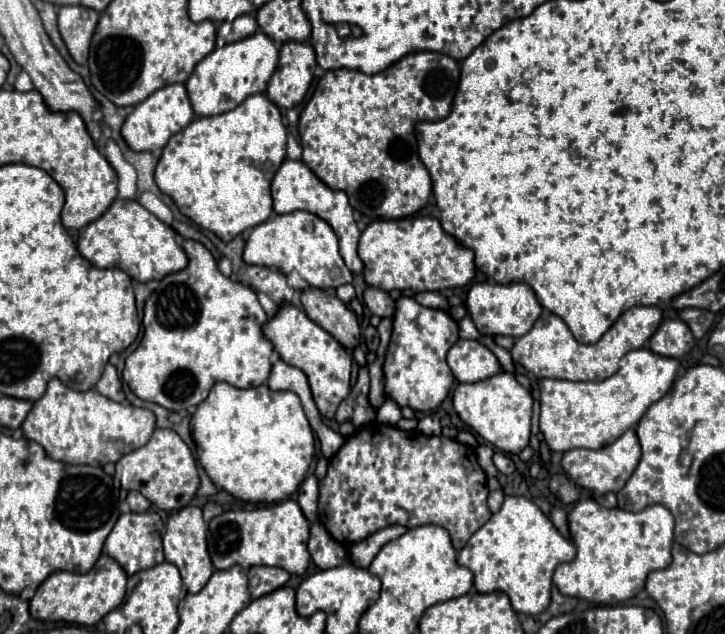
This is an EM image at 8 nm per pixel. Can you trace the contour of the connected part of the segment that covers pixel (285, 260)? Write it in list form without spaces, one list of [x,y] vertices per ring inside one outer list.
[[[309,211],[273,215],[265,223],[257,225],[251,231],[251,237],[247,239],[243,261],[251,265],[275,267],[283,273],[297,271],[311,287],[319,287],[319,289],[329,289],[329,287],[337,289],[339,285],[353,281],[353,273],[345,267],[339,255],[337,235],[333,233],[331,225]]]

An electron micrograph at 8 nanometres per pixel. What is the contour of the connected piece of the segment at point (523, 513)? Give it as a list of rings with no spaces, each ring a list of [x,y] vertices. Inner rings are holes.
[[[511,495],[505,497],[503,507],[473,533],[457,559],[473,571],[479,593],[503,591],[509,595],[517,613],[537,615],[549,607],[555,567],[575,559],[575,545],[555,529],[551,519],[533,501]]]

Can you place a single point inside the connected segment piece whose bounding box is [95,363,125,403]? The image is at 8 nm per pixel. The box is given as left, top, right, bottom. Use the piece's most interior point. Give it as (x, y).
(109, 385)

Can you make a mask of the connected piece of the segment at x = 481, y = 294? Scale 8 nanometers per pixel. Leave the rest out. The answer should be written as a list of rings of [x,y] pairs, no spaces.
[[[475,283],[467,295],[467,309],[469,315],[479,329],[481,335],[511,335],[521,337],[527,333],[537,317],[541,315],[543,307],[535,297],[535,291],[527,283],[511,283],[511,285],[491,285],[491,283]]]

